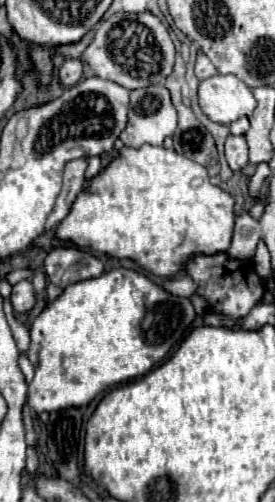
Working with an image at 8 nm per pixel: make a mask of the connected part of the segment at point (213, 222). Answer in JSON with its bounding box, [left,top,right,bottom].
[54,144,234,276]

